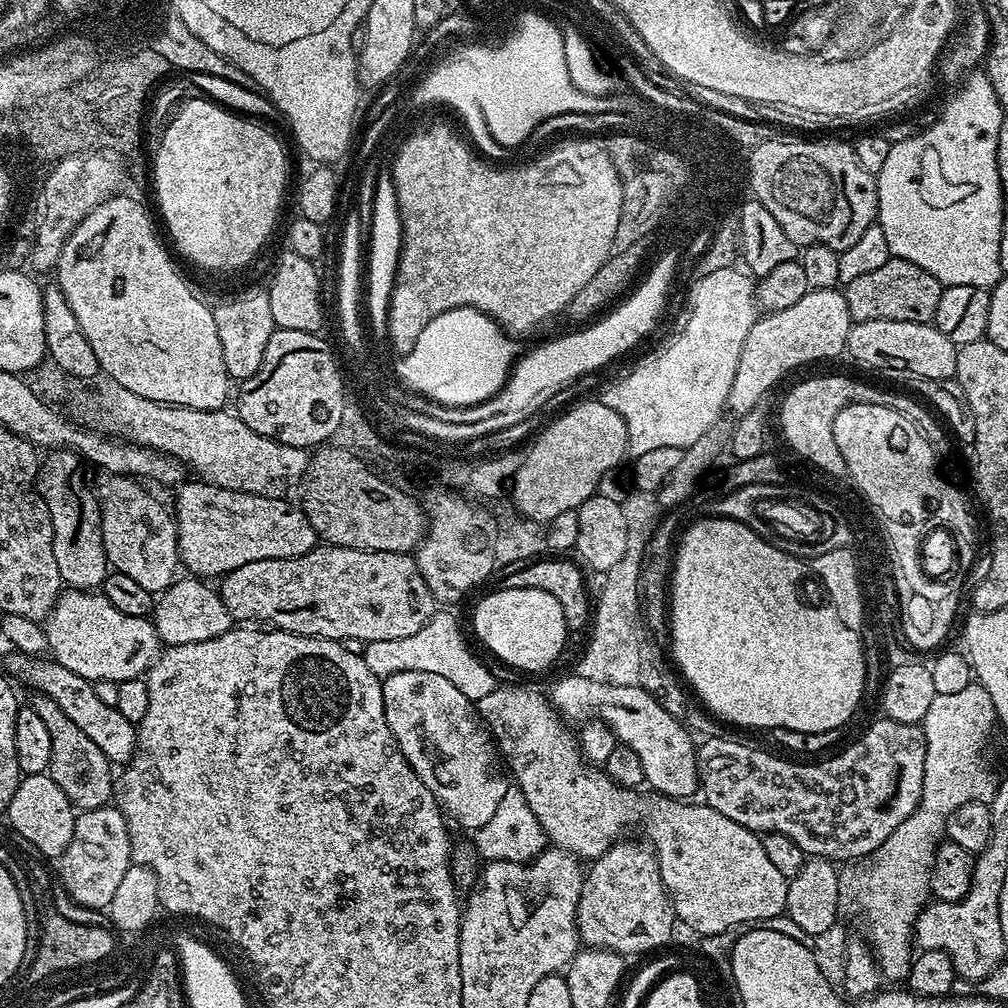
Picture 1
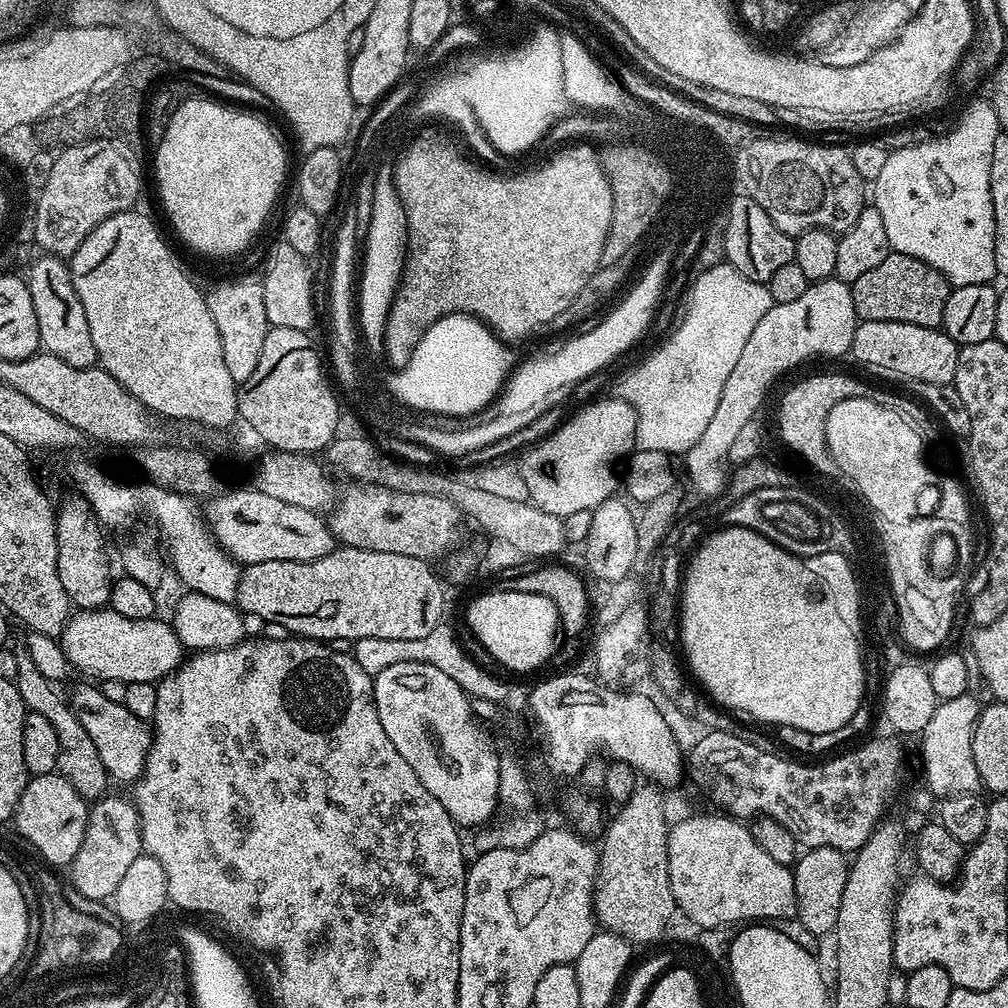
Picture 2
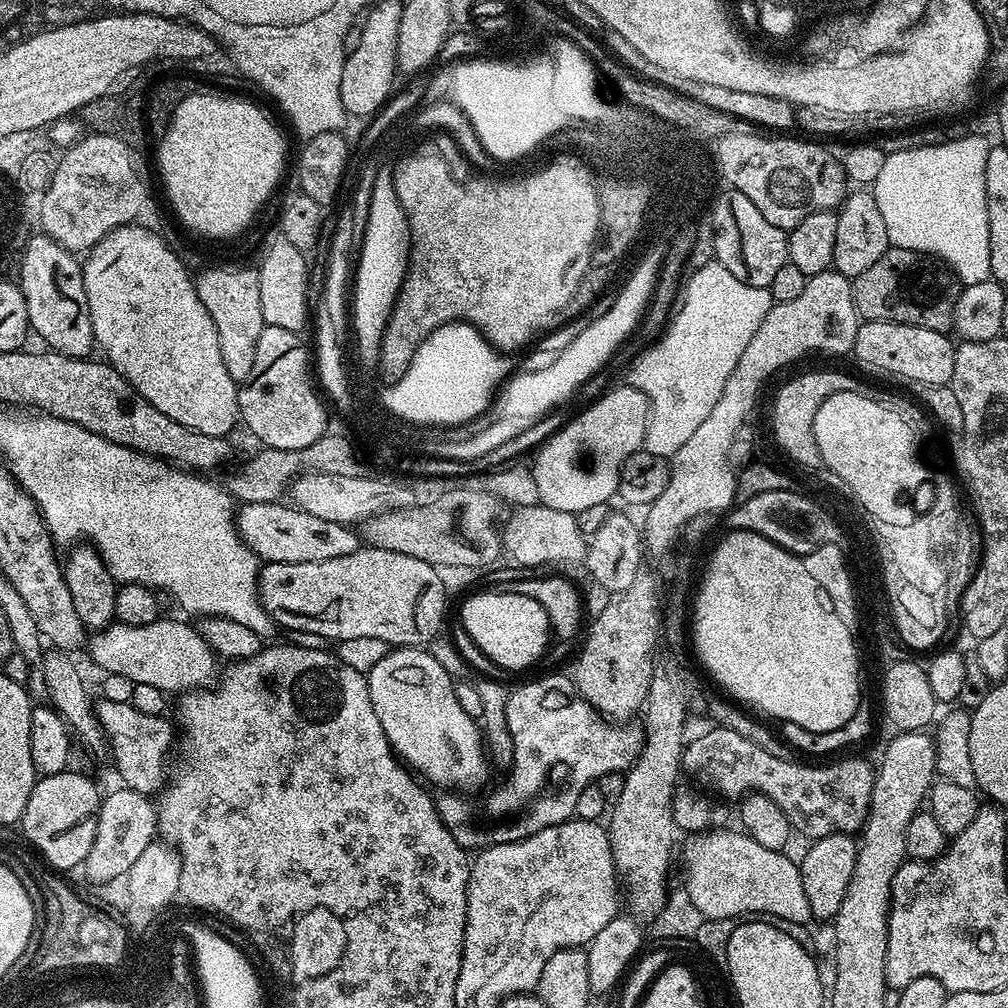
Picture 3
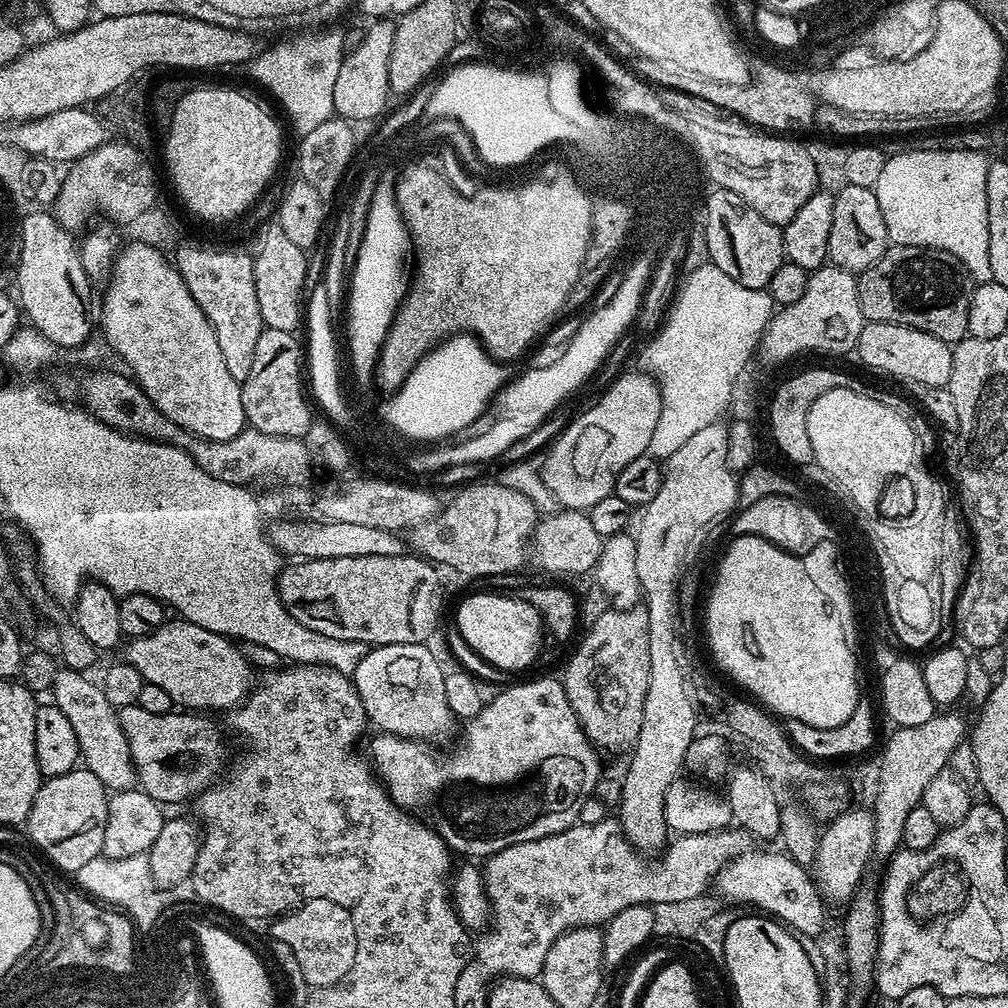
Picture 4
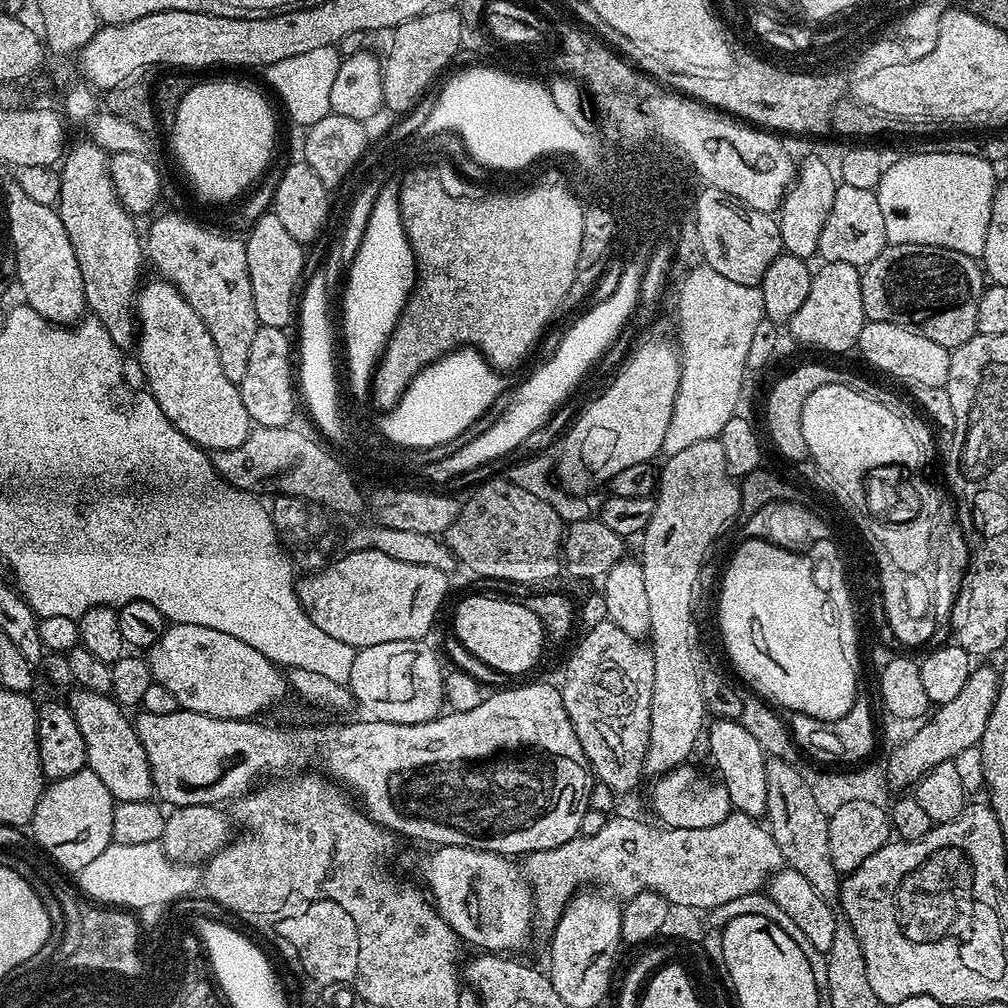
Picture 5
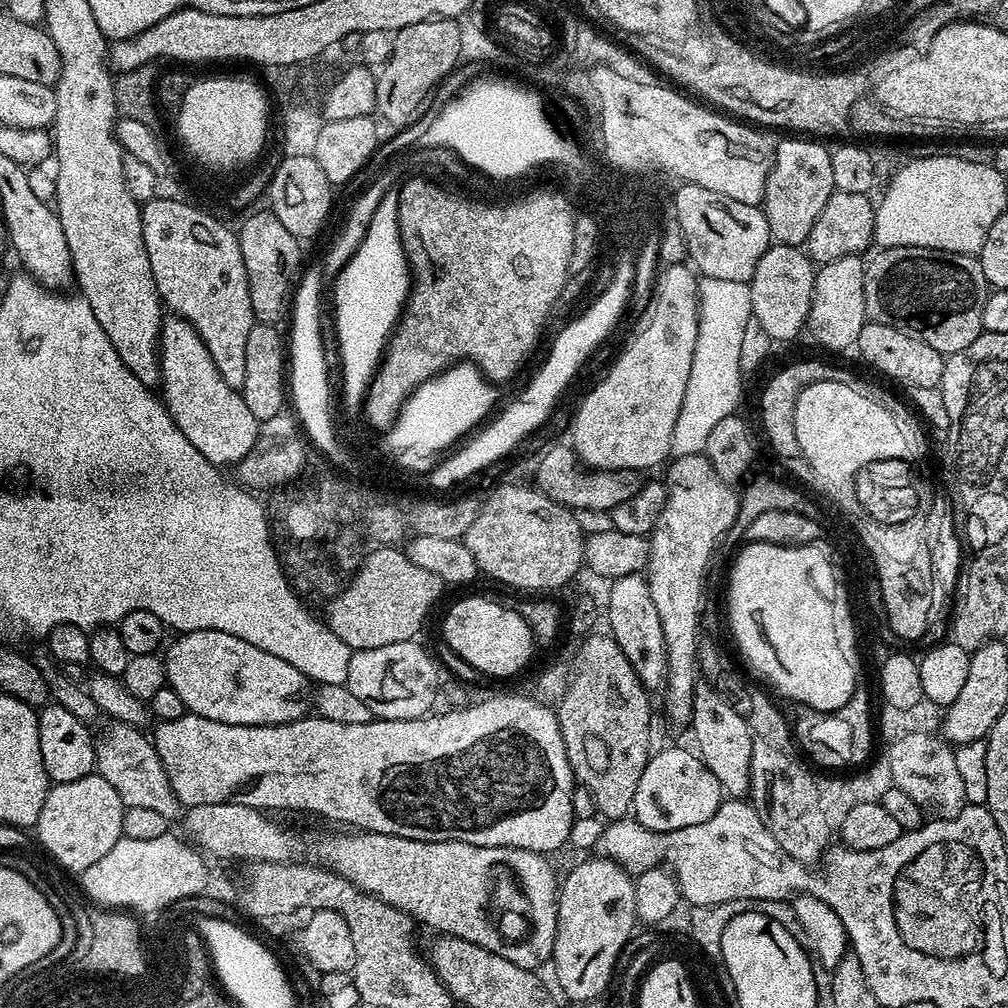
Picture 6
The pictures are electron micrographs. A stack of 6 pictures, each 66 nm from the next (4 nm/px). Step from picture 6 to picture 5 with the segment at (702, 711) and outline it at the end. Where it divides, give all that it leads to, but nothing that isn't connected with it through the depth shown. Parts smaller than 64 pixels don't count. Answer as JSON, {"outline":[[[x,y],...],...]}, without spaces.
{"outline":[[[713,719],[706,728],[708,752],[716,763],[719,779],[730,794],[733,809],[760,818],[767,810],[767,764],[762,746],[738,721]]]}

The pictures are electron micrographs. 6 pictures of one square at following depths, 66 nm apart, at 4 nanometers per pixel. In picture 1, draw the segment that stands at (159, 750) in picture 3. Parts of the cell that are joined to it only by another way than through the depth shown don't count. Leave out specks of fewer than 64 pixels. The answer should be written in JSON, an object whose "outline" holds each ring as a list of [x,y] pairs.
{"outline":[[[15,650],[9,653],[6,672],[17,685],[25,684],[26,687],[33,688],[33,693],[54,698],[60,709],[98,745],[98,750],[102,750],[102,754],[106,754],[106,758],[114,766],[123,766],[132,759],[136,752],[137,725],[126,722],[126,718],[118,714],[116,707],[106,706],[106,702],[102,702],[102,698],[94,694],[93,681],[82,678],[82,674],[74,674],[74,670],[66,670],[66,666],[51,658],[28,656]]]}

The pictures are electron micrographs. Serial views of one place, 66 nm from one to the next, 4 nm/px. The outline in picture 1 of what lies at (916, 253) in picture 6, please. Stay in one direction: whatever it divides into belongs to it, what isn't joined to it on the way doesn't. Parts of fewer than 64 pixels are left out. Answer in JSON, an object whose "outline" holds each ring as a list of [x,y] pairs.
{"outline":[[[892,256],[878,270],[862,274],[854,278],[854,282],[843,285],[842,291],[853,322],[885,320],[930,324],[936,319],[938,298],[942,298],[944,289],[945,285],[940,284],[934,274],[926,274],[922,266]]]}

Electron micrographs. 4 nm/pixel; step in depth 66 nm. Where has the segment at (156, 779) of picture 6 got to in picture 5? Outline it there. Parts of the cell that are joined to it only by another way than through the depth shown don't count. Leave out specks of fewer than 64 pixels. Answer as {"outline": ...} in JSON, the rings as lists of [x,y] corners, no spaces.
{"outline":[[[81,688],[75,691],[66,703],[74,714],[83,741],[86,742],[86,766],[102,779],[106,788],[111,791],[113,800],[117,802],[152,800],[154,789],[152,775],[146,762],[146,750],[138,738],[136,725],[130,719],[129,713],[107,693]]]}

